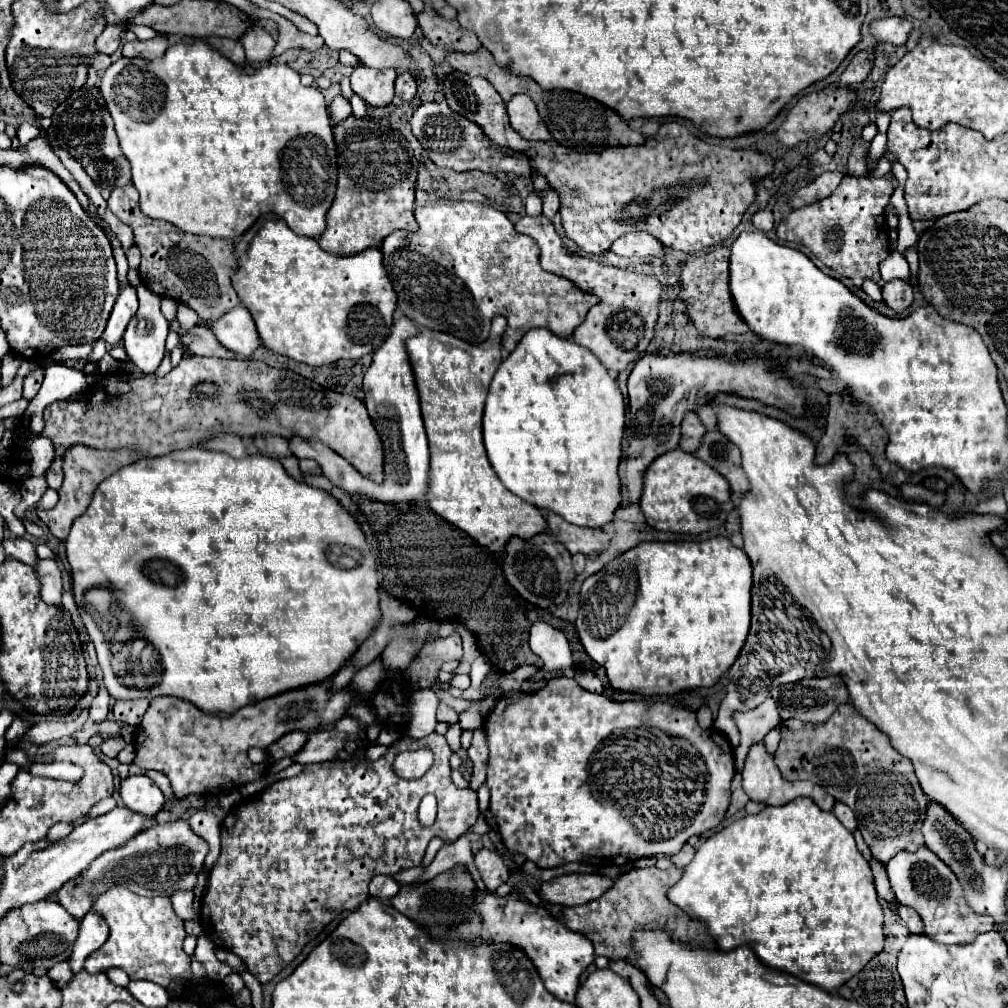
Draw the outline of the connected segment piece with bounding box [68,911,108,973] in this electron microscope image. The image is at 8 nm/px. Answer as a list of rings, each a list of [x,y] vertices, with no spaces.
[[[88,911],[80,921],[80,931],[74,941],[72,955],[68,957],[70,969],[78,973],[84,967],[86,957],[96,949],[100,949],[106,939],[108,939],[108,925],[104,923],[104,919],[100,919],[100,915],[96,915],[94,911]]]

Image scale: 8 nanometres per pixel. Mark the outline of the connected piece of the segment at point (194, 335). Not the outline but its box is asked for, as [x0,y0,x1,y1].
[182,325,240,357]

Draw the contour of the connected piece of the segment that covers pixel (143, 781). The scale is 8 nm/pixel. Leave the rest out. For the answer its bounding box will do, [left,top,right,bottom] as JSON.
[120,775,164,815]

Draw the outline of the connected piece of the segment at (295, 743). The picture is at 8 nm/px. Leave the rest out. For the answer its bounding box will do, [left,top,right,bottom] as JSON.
[270,731,308,759]

